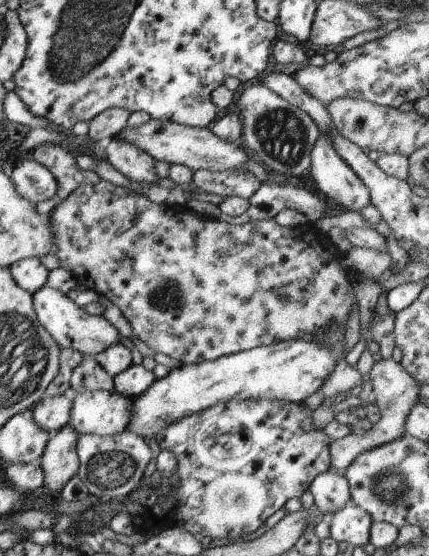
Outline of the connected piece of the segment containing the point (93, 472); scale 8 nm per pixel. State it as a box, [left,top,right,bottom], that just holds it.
[75,430,152,500]

